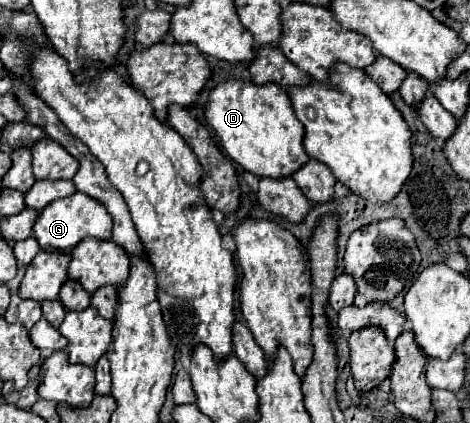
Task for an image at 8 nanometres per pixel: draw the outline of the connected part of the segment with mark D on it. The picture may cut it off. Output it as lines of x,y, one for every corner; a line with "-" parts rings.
228,78
222,84
216,84
208,92
204,118
220,138
228,158
256,176
290,176
308,160
308,154
302,146
304,126
292,112
288,92
274,82
254,84

